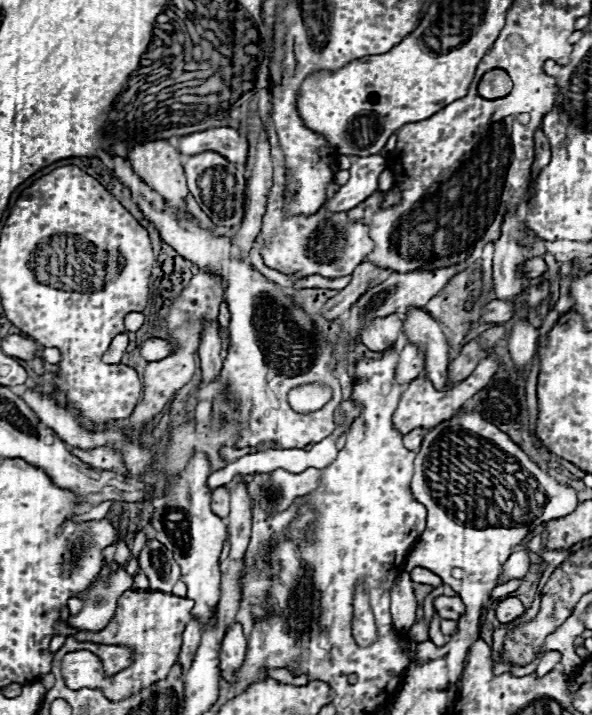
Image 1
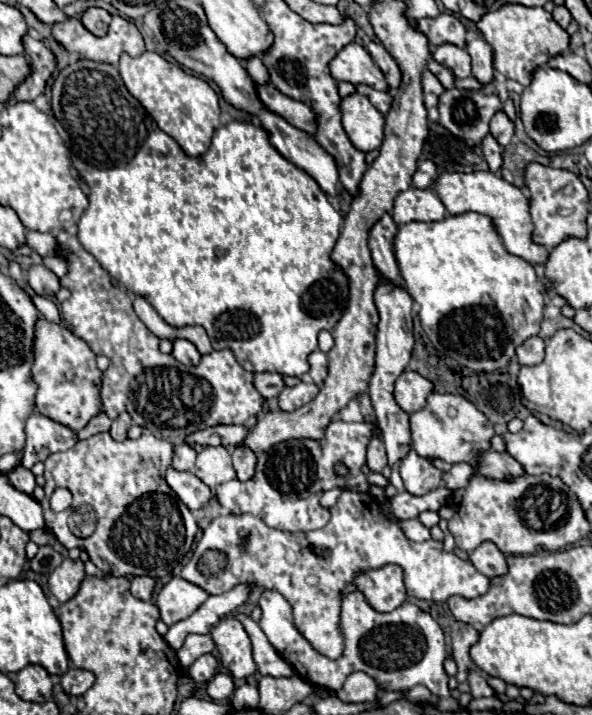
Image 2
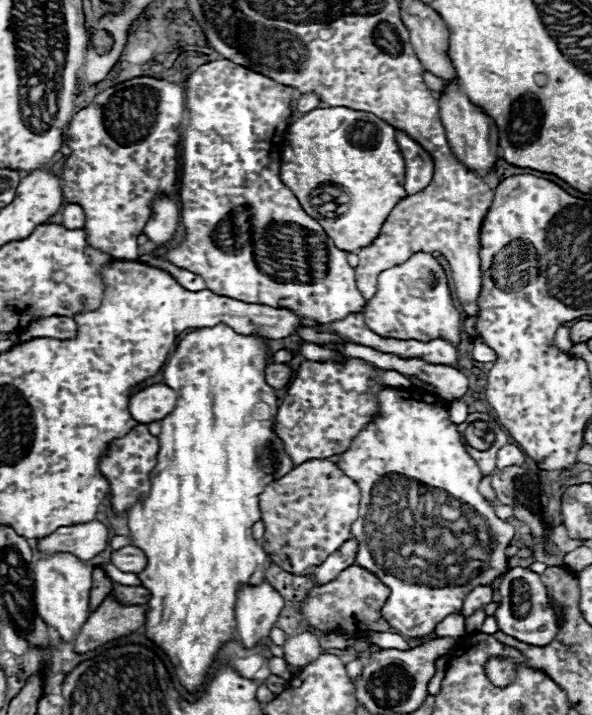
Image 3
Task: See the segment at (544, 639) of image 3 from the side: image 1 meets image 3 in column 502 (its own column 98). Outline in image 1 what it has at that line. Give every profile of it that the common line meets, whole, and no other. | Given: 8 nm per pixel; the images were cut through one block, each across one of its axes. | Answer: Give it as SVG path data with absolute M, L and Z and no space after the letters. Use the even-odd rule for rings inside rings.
M124 566L112 570L110 574L98 576L88 592L82 592L84 606L76 616L68 616L68 624L76 630L100 632L104 630L114 612L120 596L130 590L134 584L134 576L126 572Z

